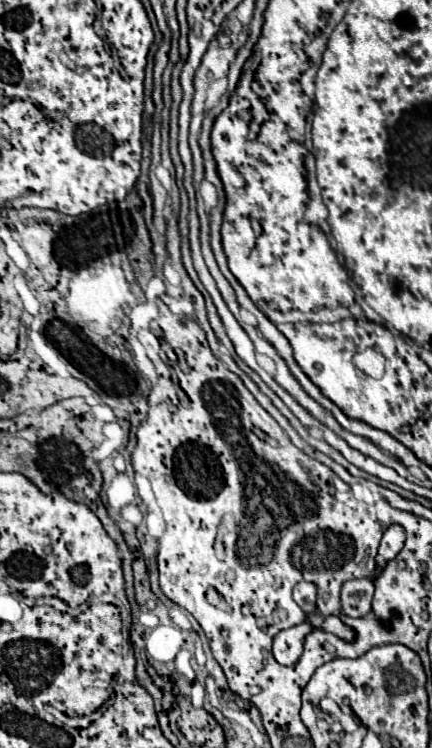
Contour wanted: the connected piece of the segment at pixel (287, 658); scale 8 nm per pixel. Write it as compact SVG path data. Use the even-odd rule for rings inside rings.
M304 622L285 631L279 631L273 639L275 661L284 666L294 665L303 653L305 637L311 630L312 626Z

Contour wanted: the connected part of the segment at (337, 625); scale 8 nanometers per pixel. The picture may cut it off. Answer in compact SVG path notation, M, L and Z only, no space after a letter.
M329 615L325 621L329 621L329 625L333 625L333 633L335 633L335 635L339 635L339 637L351 641L351 629L347 629L337 615Z

